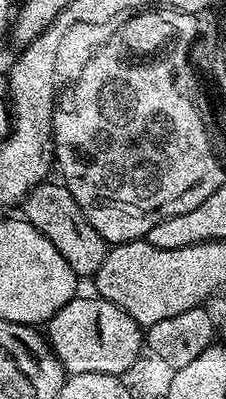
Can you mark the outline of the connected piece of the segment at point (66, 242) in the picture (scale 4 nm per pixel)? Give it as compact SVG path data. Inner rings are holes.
M53 183L38 184L21 201L20 211L25 211L22 212L23 219L31 226L35 226L35 230L42 232L51 242L51 246L55 246L55 250L59 250L59 254L63 254L63 258L67 258L67 266L71 266L71 270L77 277L96 277L99 266L103 266L103 258L107 258L110 245L105 243L99 230L95 230L95 226L91 226L91 222L87 222L87 214L83 214L83 210L79 210L79 202L75 202L71 190L65 187L64 183Z

